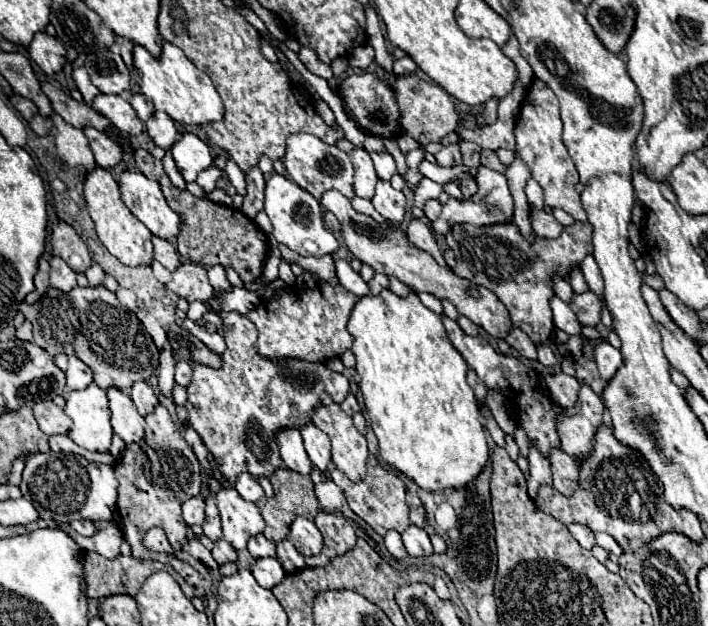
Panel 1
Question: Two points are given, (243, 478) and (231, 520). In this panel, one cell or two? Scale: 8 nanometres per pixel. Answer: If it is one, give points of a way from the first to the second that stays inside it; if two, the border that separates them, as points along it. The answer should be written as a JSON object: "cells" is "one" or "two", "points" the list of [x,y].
{"cells":"two","points":[[233,488],[236,489],[236,491],[238,491],[238,493],[240,493],[240,495],[244,499],[247,499],[248,501],[257,502]]}

